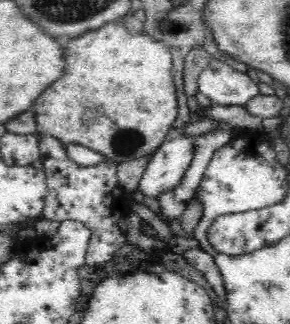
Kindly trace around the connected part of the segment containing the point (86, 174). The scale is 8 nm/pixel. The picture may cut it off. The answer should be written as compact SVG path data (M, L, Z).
M43 135L38 140L39 158L46 174L48 193L41 217L45 220L77 220L91 231L86 264L96 268L91 280L98 284L107 278L102 264L115 258L115 252L125 243L125 234L121 231L121 218L131 212L130 197L121 188L117 180L117 165L112 161L100 162L94 166L81 166L67 155L66 144L53 136Z

